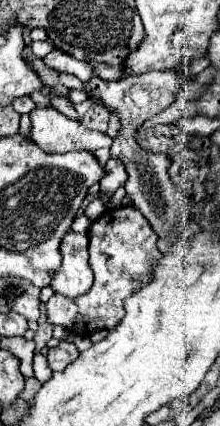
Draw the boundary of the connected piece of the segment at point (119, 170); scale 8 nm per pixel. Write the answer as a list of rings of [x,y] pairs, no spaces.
[[[109,158],[109,162],[105,164],[105,168],[107,168],[107,174],[105,174],[105,178],[99,182],[101,192],[105,192],[105,194],[115,194],[115,190],[121,188],[121,186],[125,184],[125,180],[127,180],[125,164],[123,164],[119,158],[115,158],[115,160]]]

